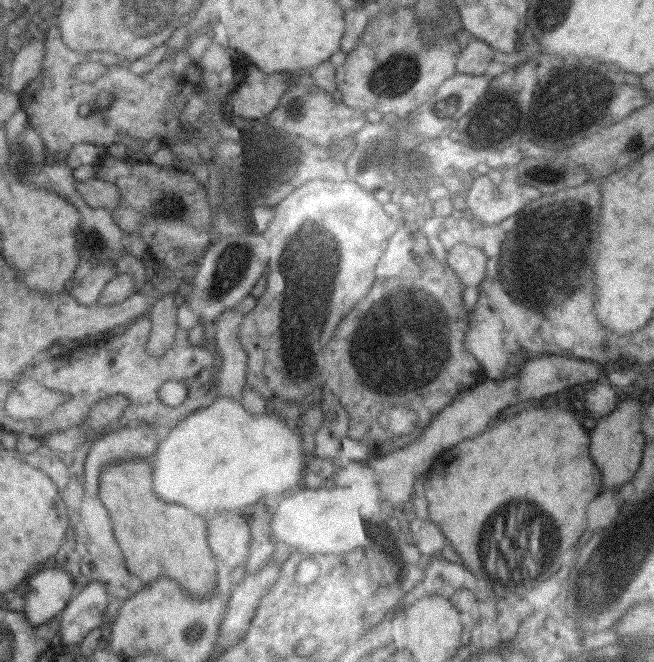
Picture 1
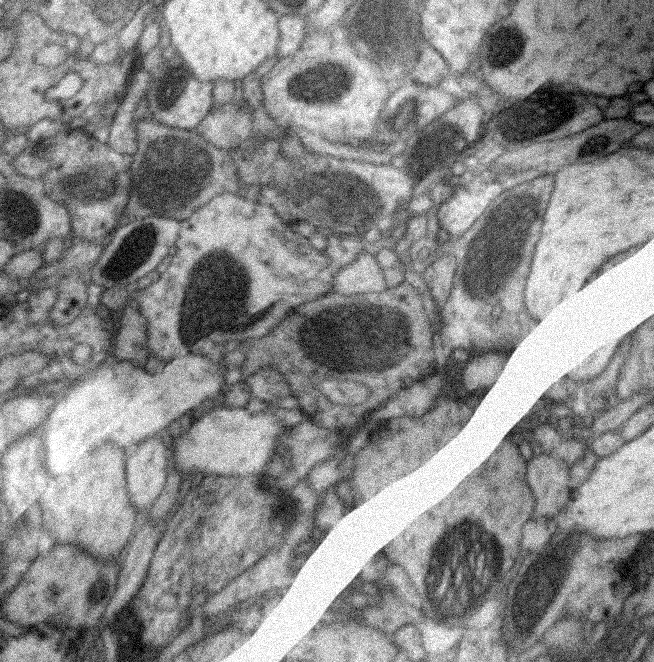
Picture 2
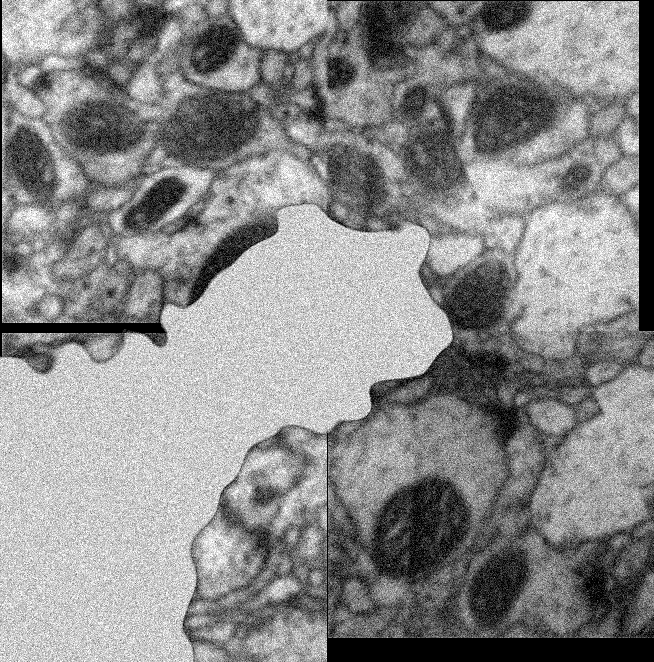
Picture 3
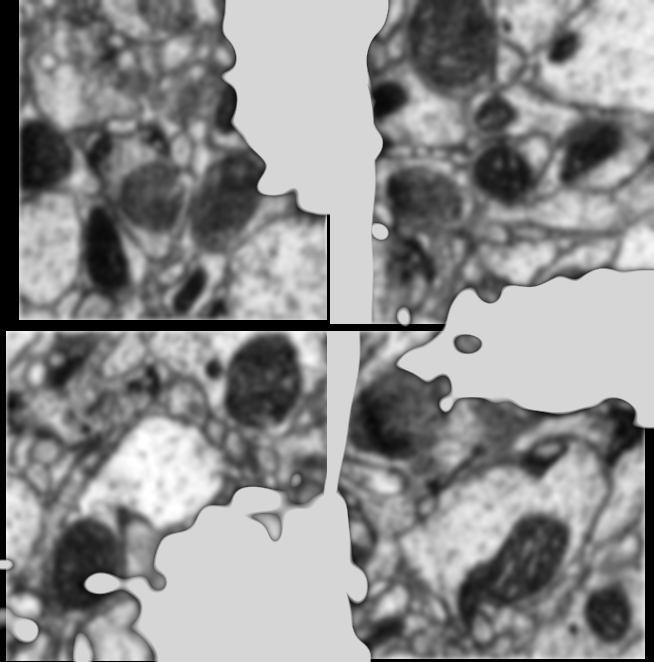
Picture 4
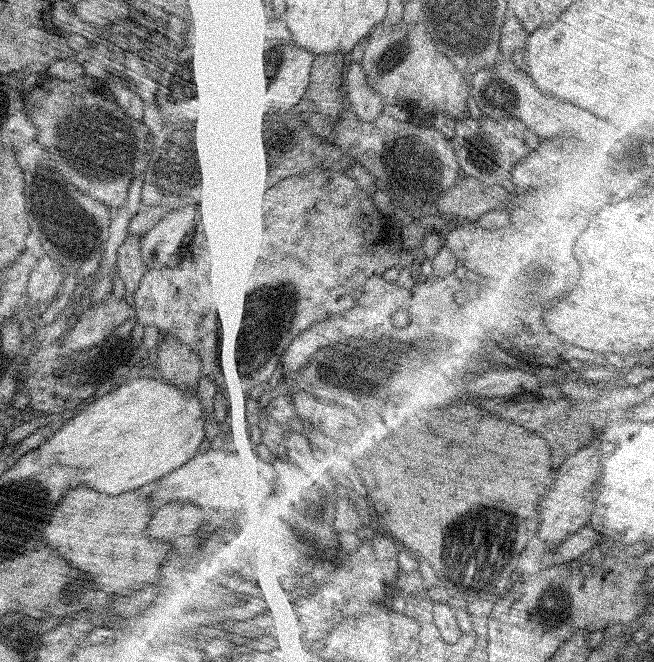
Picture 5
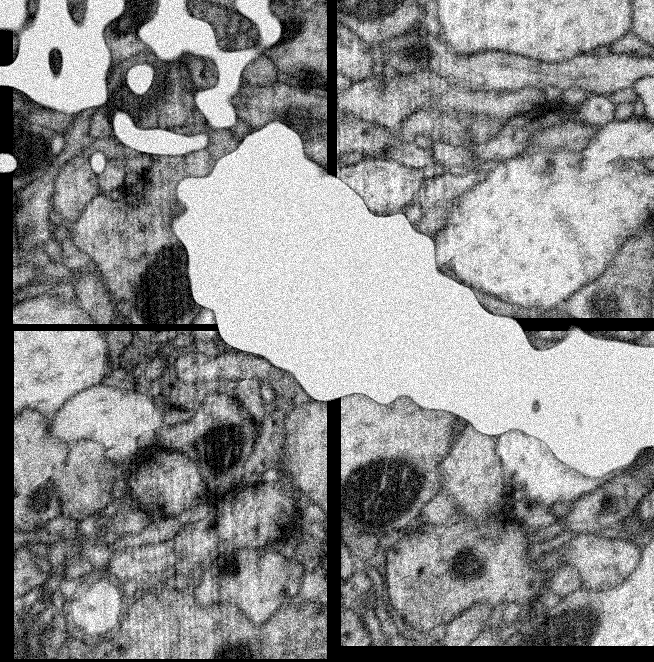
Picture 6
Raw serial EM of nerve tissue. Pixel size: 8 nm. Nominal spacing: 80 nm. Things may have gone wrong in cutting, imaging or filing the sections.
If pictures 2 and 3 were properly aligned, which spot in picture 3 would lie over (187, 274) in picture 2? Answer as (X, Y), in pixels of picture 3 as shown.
(229, 221)

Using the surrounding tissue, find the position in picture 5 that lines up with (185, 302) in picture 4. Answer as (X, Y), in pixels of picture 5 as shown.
(157, 254)

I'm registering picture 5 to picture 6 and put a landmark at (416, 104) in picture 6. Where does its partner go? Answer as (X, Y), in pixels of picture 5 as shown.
(508, 162)

